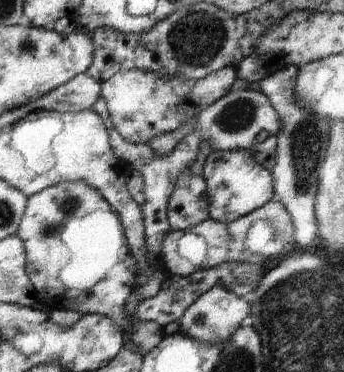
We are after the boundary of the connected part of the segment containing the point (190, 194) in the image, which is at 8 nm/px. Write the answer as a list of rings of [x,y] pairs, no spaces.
[[[190,168],[178,177],[175,189],[172,191],[168,201],[167,217],[169,225],[173,230],[183,231],[199,225],[210,218],[206,181],[202,175],[193,175]]]

